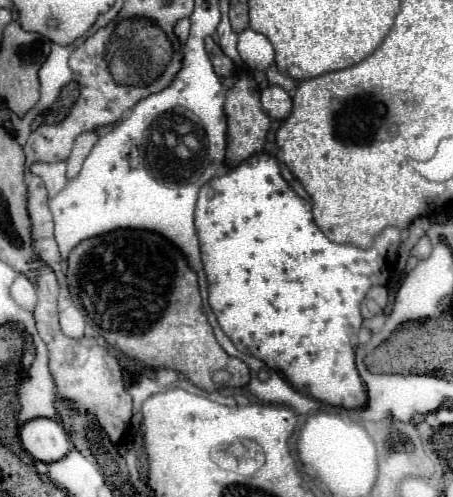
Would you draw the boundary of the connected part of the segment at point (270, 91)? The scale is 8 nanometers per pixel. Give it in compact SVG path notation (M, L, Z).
M269 86L261 92L261 106L269 118L285 120L291 114L291 96L281 86Z

